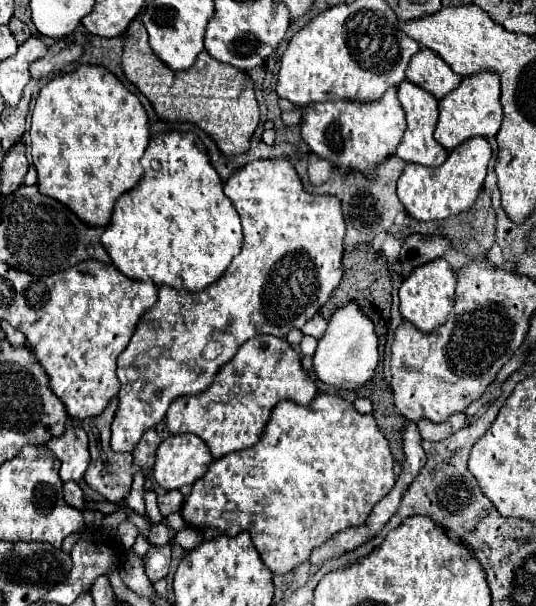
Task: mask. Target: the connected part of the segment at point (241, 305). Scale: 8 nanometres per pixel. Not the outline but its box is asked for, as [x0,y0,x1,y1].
[110,157,346,453]

